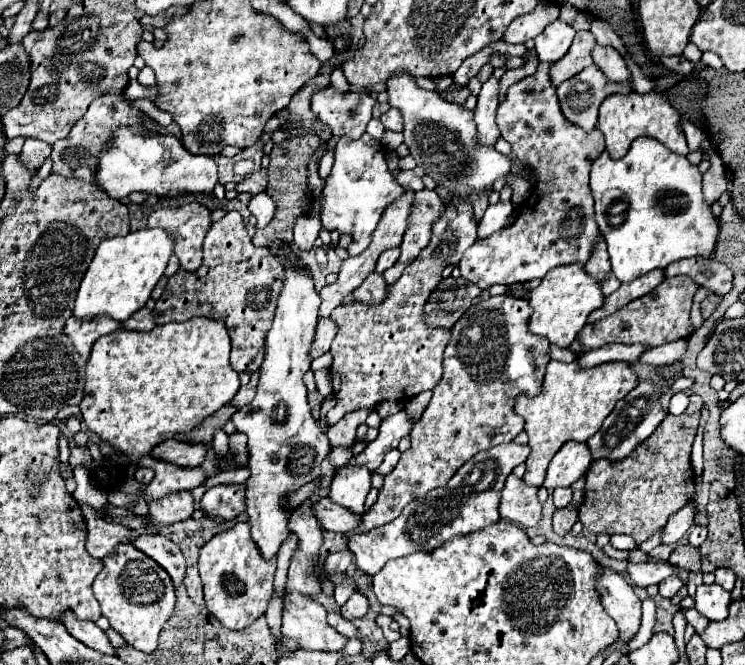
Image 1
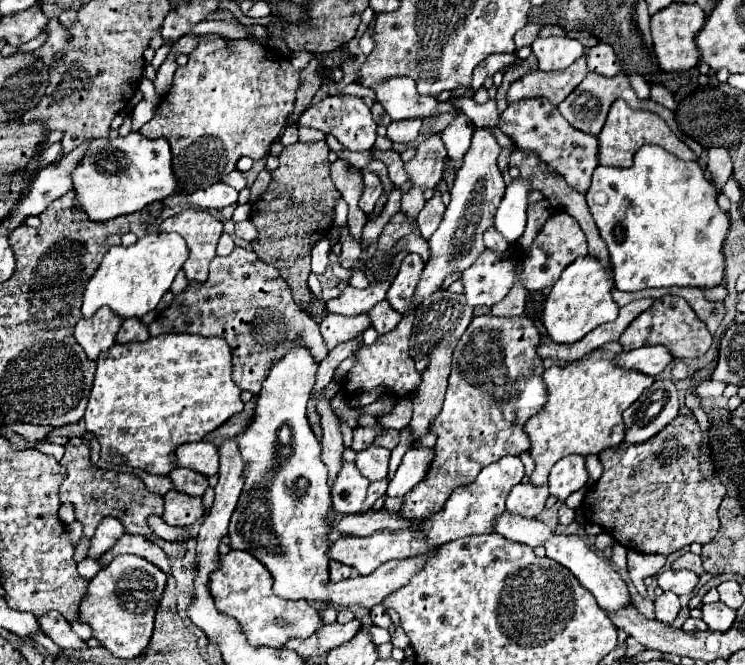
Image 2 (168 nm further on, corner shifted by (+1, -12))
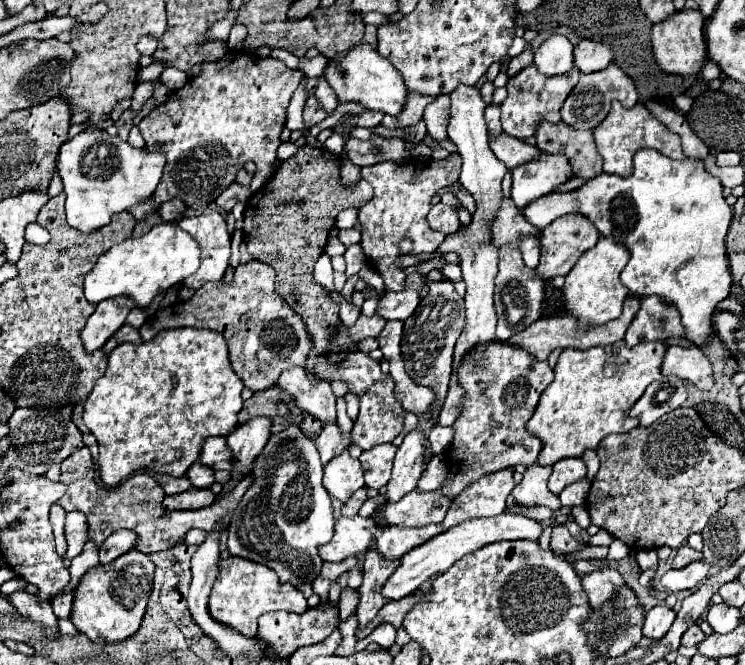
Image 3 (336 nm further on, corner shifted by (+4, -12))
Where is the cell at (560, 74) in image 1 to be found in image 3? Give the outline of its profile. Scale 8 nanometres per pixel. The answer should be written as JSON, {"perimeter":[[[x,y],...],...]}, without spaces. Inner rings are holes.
{"perimeter":[[[533,64],[523,68],[517,76],[509,78],[507,82],[507,92],[509,96],[505,98],[505,104],[501,104],[501,126],[509,136],[515,138],[529,138],[535,134],[535,126],[541,120],[549,122],[561,122],[559,108],[563,106],[565,98],[573,90],[573,86],[579,82],[579,68],[571,68],[567,74],[557,74],[557,76],[543,76]]]}

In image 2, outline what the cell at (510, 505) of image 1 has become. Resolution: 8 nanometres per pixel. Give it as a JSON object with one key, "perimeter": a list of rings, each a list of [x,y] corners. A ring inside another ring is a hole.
{"perimeter":[[[518,484],[510,490],[508,500],[506,500],[506,510],[526,516],[526,518],[536,518],[546,504],[546,498],[550,496],[548,484],[534,486],[534,484]]]}

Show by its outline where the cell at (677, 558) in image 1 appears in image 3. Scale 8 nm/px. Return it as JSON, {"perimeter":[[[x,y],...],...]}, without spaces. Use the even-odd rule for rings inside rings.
{"perimeter":[[[681,546],[679,550],[677,550],[677,554],[675,554],[675,558],[673,558],[673,568],[685,568],[685,566],[689,566],[691,562],[699,562],[701,560],[701,552],[695,552],[695,550],[691,550],[689,546]]]}

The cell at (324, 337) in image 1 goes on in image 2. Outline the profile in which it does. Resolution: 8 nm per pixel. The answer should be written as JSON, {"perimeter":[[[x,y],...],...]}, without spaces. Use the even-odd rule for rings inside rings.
{"perimeter":[[[326,314],[326,318],[320,324],[320,330],[322,330],[322,336],[324,336],[324,342],[326,342],[328,350],[332,350],[342,342],[360,336],[370,326],[372,324],[370,324],[370,316],[368,314],[360,314],[360,316]]]}

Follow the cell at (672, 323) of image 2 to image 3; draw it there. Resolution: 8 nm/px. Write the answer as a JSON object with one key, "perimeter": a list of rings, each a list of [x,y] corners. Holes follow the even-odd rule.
{"perimeter":[[[647,296],[641,300],[641,310],[633,318],[625,334],[627,346],[637,346],[641,342],[683,338],[685,328],[681,324],[679,310],[671,304],[665,304],[659,296]]]}

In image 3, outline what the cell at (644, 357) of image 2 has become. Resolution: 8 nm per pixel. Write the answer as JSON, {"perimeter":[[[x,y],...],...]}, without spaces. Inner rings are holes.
{"perimeter":[[[669,346],[663,354],[661,374],[663,376],[675,374],[679,378],[693,382],[701,390],[709,390],[713,386],[711,364],[697,346],[693,346],[693,348]]]}

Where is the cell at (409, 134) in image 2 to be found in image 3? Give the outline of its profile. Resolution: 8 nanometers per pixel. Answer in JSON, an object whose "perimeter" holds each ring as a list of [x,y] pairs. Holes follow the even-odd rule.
{"perimeter":[[[411,92],[409,100],[407,100],[407,108],[403,108],[403,112],[399,116],[385,116],[383,118],[383,126],[385,128],[409,128],[415,126],[421,118],[423,118],[423,110],[425,106],[433,102],[433,98],[429,96],[419,96],[417,92]]]}

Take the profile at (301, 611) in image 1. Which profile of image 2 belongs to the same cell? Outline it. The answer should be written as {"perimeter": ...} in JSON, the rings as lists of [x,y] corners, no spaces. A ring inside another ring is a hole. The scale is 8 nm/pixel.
{"perimeter":[[[230,550],[228,554],[222,556],[220,560],[220,570],[216,570],[210,576],[210,594],[216,602],[216,610],[236,618],[242,624],[242,632],[248,636],[248,640],[256,646],[264,644],[264,646],[272,646],[272,648],[282,648],[286,640],[290,638],[308,638],[312,636],[324,622],[318,616],[318,610],[312,608],[306,600],[284,600],[274,596],[272,592],[272,576],[268,572],[266,566],[262,566],[260,560],[256,560],[250,552],[244,550]]]}

